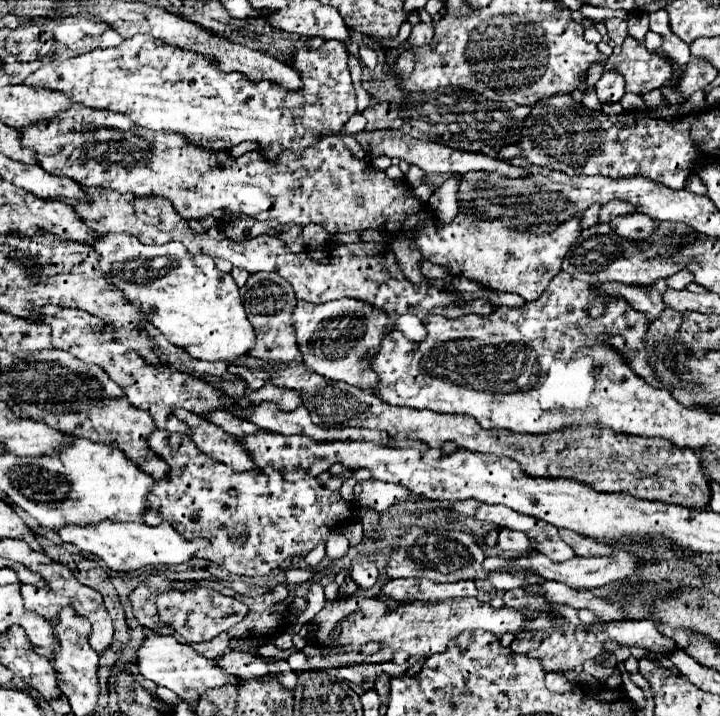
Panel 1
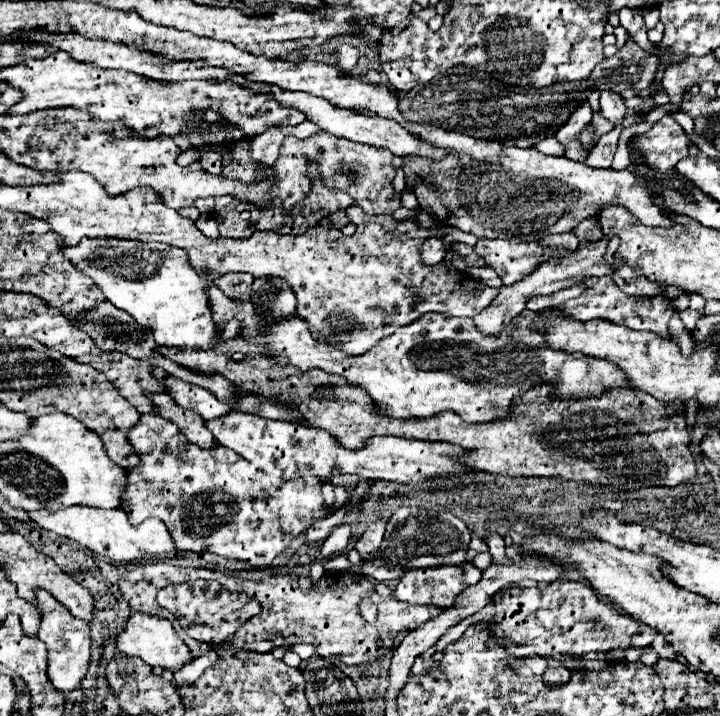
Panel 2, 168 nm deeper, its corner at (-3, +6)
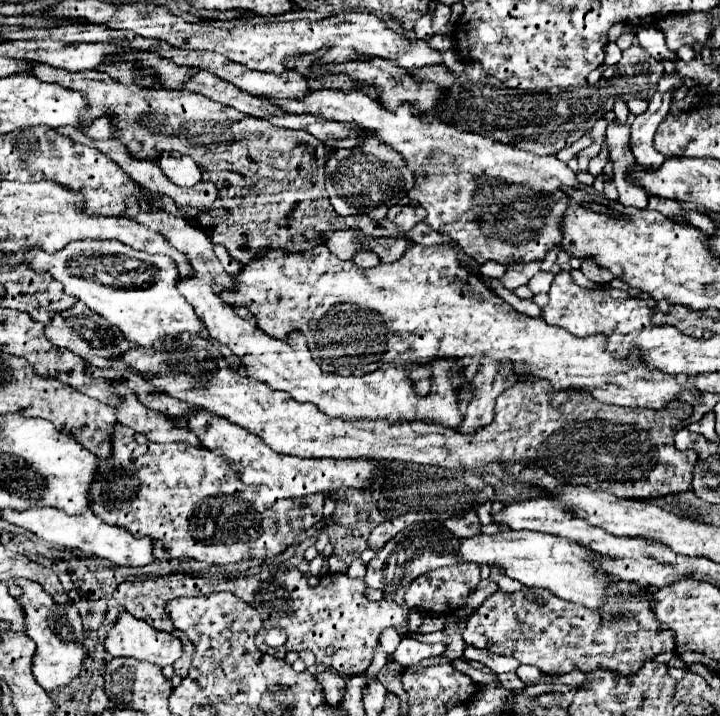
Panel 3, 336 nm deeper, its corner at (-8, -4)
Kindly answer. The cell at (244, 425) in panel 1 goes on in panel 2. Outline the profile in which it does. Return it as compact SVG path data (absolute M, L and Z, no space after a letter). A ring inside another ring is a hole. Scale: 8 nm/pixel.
M152 368L154 376L160 376L166 384L168 384L168 394L184 408L194 410L196 414L200 414L204 420L216 420L228 414L230 406L228 404L220 404L216 400L216 396L212 392L208 392L206 388L188 384L180 378L170 376L168 372L164 372L162 368Z

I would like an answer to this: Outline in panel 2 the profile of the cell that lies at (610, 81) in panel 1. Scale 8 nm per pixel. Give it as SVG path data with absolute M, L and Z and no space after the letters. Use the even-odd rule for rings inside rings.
M602 90L600 94L600 110L602 110L602 116L612 120L614 126L618 126L626 114L626 100L614 92L614 90Z

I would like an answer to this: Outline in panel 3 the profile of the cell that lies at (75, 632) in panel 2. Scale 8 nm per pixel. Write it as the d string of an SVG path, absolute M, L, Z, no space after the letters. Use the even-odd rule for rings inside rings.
M17 578L17 586L21 588L21 596L17 598L21 610L25 612L25 634L37 644L33 656L33 676L43 690L55 690L67 686L83 666L83 626L81 616L75 606L59 608L53 598L43 592L41 584L31 582L27 578Z

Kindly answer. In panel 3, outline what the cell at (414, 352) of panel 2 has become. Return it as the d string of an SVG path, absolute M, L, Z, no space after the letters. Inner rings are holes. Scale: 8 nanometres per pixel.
M129 198L125 206L127 206L123 212L125 218L141 222L153 232L159 232L171 242L173 248L177 248L181 254L187 256L193 270L189 276L179 276L179 290L187 298L187 302L195 308L197 316L205 322L209 336L225 344L227 348L231 348L235 356L239 358L239 362L245 364L247 376L269 384L273 390L289 392L297 402L311 402L329 416L339 416L349 420L391 420L391 422L433 420L449 428L457 428L461 424L463 414L457 404L459 392L453 390L451 376L463 368L463 360L443 358L443 360L431 362L433 364L431 394L425 398L419 398L413 392L413 382L409 382L407 372L413 370L413 364L385 364L377 372L371 372L365 376L325 374L319 368L319 364L311 358L303 334L289 334L285 342L277 338L269 338L257 324L251 324L249 320L237 316L233 306L219 296L221 292L235 288L233 278L223 270L221 262L213 254L213 246L209 238L199 228L193 228L193 224L189 224L185 218L173 216L165 210L145 214L139 202L133 198ZM213 284L219 284L219 286L213 286Z

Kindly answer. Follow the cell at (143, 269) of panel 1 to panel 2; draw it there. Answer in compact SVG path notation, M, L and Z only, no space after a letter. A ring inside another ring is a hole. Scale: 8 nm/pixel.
M84 238L78 246L64 248L64 256L84 274L92 276L116 308L128 312L140 326L150 328L160 346L176 350L214 350L238 338L242 332L238 318L226 322L224 328L214 322L208 286L216 284L220 276L196 272L192 264L188 264L188 254L178 246L118 238Z

